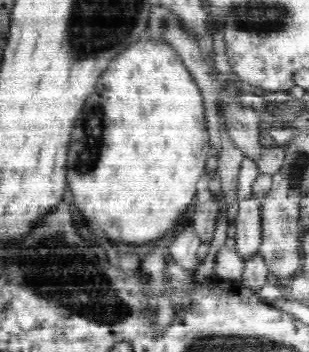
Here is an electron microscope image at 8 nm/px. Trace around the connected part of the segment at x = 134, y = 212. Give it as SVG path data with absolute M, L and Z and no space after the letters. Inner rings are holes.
M149 38L147 41L130 45L123 53L120 53L100 75L94 92L88 95L88 102L82 110L82 116L76 120L69 139L68 160L66 160L68 162L66 164L68 176L66 178L72 188L74 204L86 216L88 226L98 236L110 238L110 240L126 240L128 244L144 244L144 242L164 236L170 228L174 228L178 224L178 220L186 212L186 208L190 204L196 203L194 199L196 184L205 173L206 160L211 156L210 148L211 144L205 123L205 108L198 85L174 48L164 41L154 41Z

